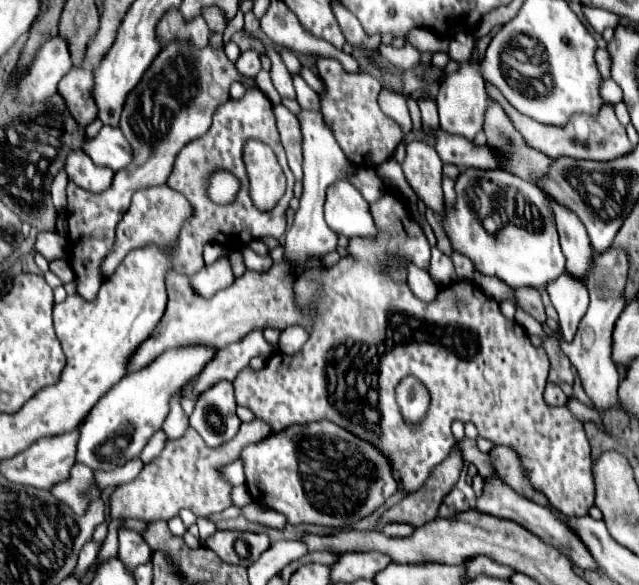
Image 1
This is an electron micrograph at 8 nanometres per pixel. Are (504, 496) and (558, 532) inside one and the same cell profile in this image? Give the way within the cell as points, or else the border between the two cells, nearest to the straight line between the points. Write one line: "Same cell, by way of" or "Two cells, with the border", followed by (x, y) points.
Same cell, by way of (531, 518)

